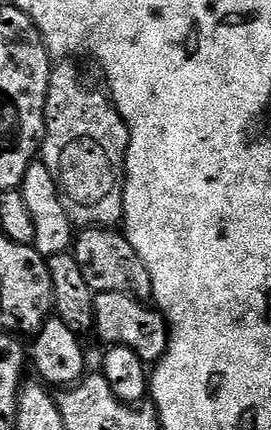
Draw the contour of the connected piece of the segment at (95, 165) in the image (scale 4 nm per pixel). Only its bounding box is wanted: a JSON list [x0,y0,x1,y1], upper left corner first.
[42,59,132,229]

